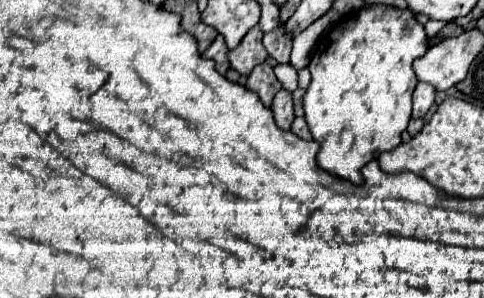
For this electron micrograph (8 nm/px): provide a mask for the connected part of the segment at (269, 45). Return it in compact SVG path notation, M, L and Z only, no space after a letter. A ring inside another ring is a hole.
M281 29L265 33L263 37L263 45L267 49L267 53L275 59L275 61L289 61L289 53L291 53L291 37Z

